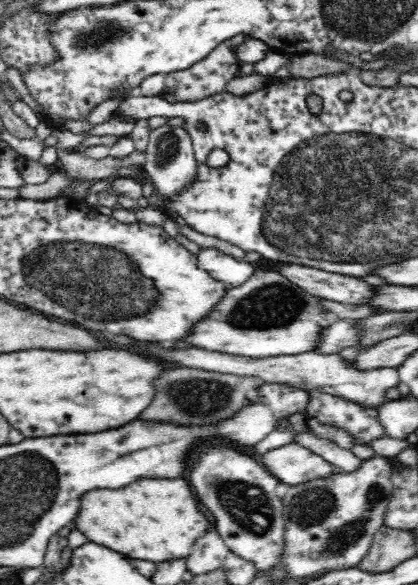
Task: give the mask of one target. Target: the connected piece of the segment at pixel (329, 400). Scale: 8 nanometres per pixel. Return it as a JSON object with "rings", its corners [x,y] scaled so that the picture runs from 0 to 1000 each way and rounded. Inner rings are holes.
{"rings":[[[746,665],[734,668],[734,692],[727,701],[744,718],[825,737],[847,761],[890,766],[904,750],[923,745],[923,733],[914,728],[904,709],[904,694],[871,694],[809,675]]]}

